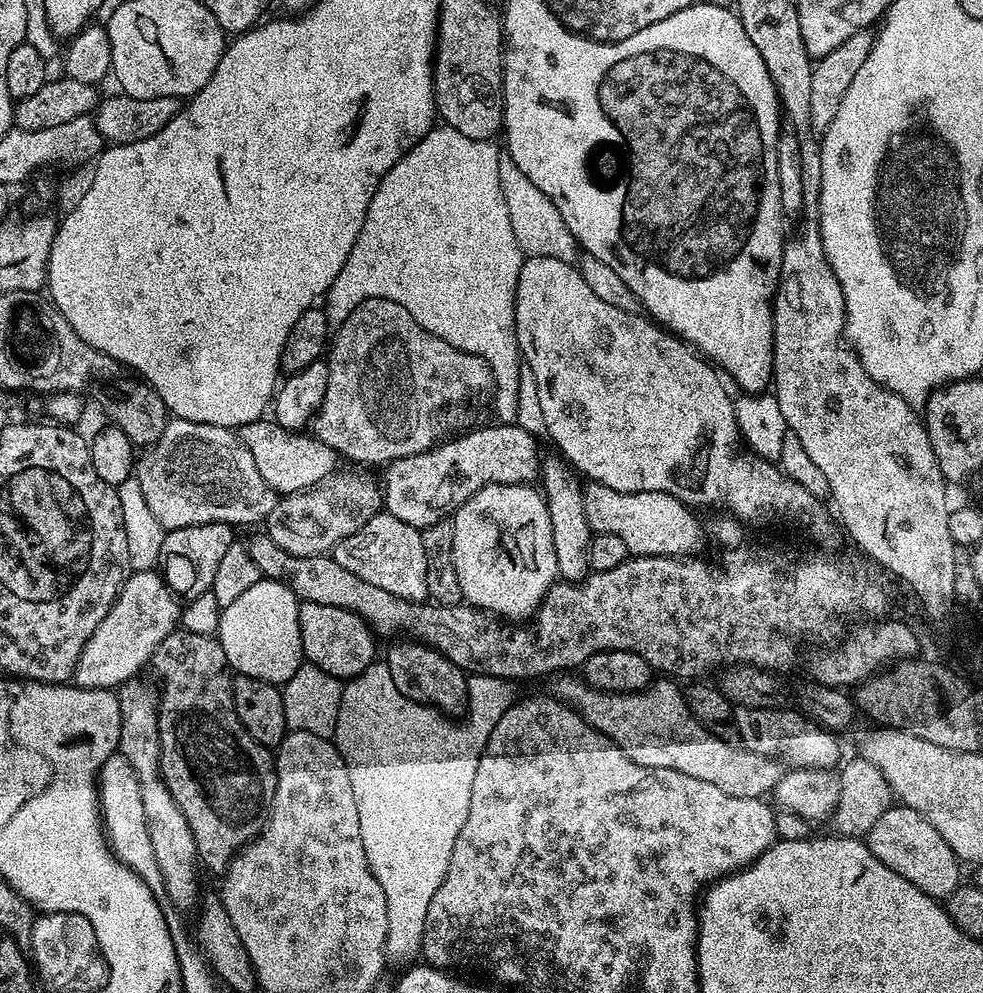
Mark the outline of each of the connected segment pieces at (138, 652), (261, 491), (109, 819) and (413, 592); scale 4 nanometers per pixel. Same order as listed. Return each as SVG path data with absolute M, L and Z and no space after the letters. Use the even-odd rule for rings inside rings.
M133 571L120 587L106 618L98 622L94 634L84 644L74 669L76 687L116 690L139 677L140 667L151 661L158 642L176 631L181 623L181 611L181 601L165 586L159 571Z
M175 418L169 419L158 442L147 445L139 453L135 461L134 476L142 488L143 497L151 513L166 530L210 522L222 522L233 526L256 524L259 520L261 523L267 521L270 510L274 510L278 499L278 493L258 474L252 453L233 429Z
M114 755L100 768L98 777L100 815L104 834L117 860L121 860L134 874L146 882L150 891L163 893L164 879L154 858L154 846L150 846L150 830L146 830L146 814L142 810L142 790L130 762L122 755Z
M387 514L376 515L350 538L342 538L332 549L331 555L338 566L346 566L350 574L358 574L381 590L390 590L398 598L413 602L429 599L426 586L426 550L422 550L421 529L410 526Z

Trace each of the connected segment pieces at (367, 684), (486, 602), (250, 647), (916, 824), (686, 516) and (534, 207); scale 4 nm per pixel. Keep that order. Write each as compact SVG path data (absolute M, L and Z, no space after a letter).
M374 662L343 685L334 743L350 774L350 790L354 790L354 806L358 806L358 826L366 850L366 862L374 878L378 878L382 894L386 894L384 954L391 963L393 960L396 964L408 966L415 961L412 960L415 956L421 955L426 914L430 911L434 894L438 894L438 886L442 886L446 878L450 854L454 854L454 838L458 838L462 822L466 822L474 773L486 750L490 730L498 726L498 718L502 718L518 699L516 688L517 685L510 680L469 675L464 720L456 721L439 708L406 698L406 694L394 686L394 677L384 662Z
M531 483L491 484L475 492L451 517L454 526L454 570L458 570L464 600L474 608L481 608L483 612L491 612L493 616L509 622L527 621L558 580L548 504L543 495L532 487Z
M262 578L220 614L218 639L233 673L282 686L304 660L298 614L301 601L282 582Z
M901 804L893 805L875 820L864 841L880 862L885 862L932 899L946 900L961 883L961 865L956 855L946 845L942 834L916 810Z
M588 482L583 485L584 489L584 505L586 506L586 518L590 522L593 533L601 532L602 534L615 534L617 538L622 538L622 542L626 542L629 553L632 556L690 556L700 554L704 548L704 532L706 536L706 528L700 525L698 517L694 516L689 505L683 504L678 498L674 498L665 492L623 492L622 490L610 490L610 486L602 486L595 482Z
M506 154L498 158L498 178L502 182L502 198L506 198L506 210L510 210L510 226L514 226L514 238L518 238L518 246L524 251L525 257L554 258L558 262L575 265L578 260L578 245L574 234L570 234L570 226L562 222L558 206L554 206L554 202L550 202L550 198L542 194L542 190L538 190L538 186L534 186L534 182L530 182L530 178L522 174L522 170L518 170L518 162L514 162L514 158Z

